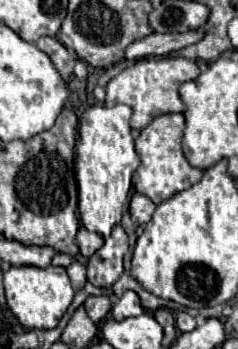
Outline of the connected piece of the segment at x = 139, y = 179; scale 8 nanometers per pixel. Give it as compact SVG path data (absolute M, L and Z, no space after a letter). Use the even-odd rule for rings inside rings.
M166 113L156 117L136 139L136 153L142 163L132 175L134 189L146 197L150 197L156 205L170 199L172 195L192 187L204 175L202 169L192 167L182 153L182 135L184 135L184 115L182 113Z

